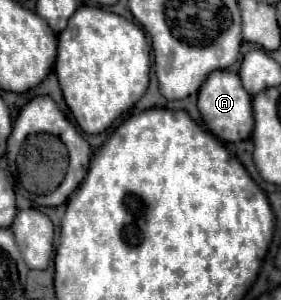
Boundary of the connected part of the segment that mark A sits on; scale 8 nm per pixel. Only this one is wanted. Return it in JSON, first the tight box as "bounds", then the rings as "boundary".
{"bounds":[199,71,253,143],"boundary":[[[213,71],[205,85],[199,89],[199,113],[203,117],[205,127],[225,143],[237,143],[251,135],[253,131],[253,109],[251,95],[245,93],[241,79],[231,71]]]}

